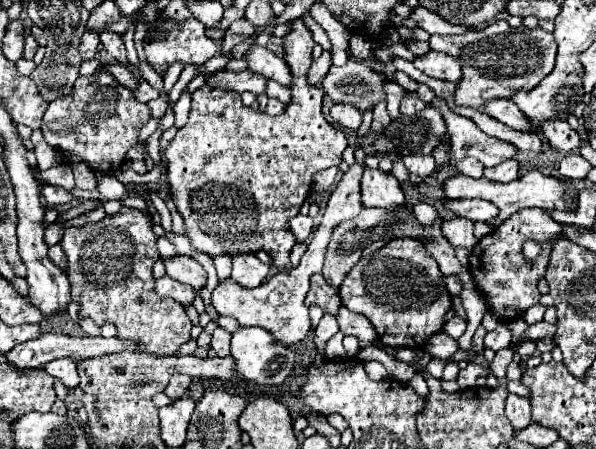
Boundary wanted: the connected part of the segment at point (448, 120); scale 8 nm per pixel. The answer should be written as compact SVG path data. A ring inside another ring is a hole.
M433 98L431 106L441 112L447 126L447 134L451 136L451 160L443 164L443 168L449 168L455 158L463 156L473 156L483 166L495 166L507 158L515 158L517 148L513 144L487 136L471 118L455 114L441 98Z

